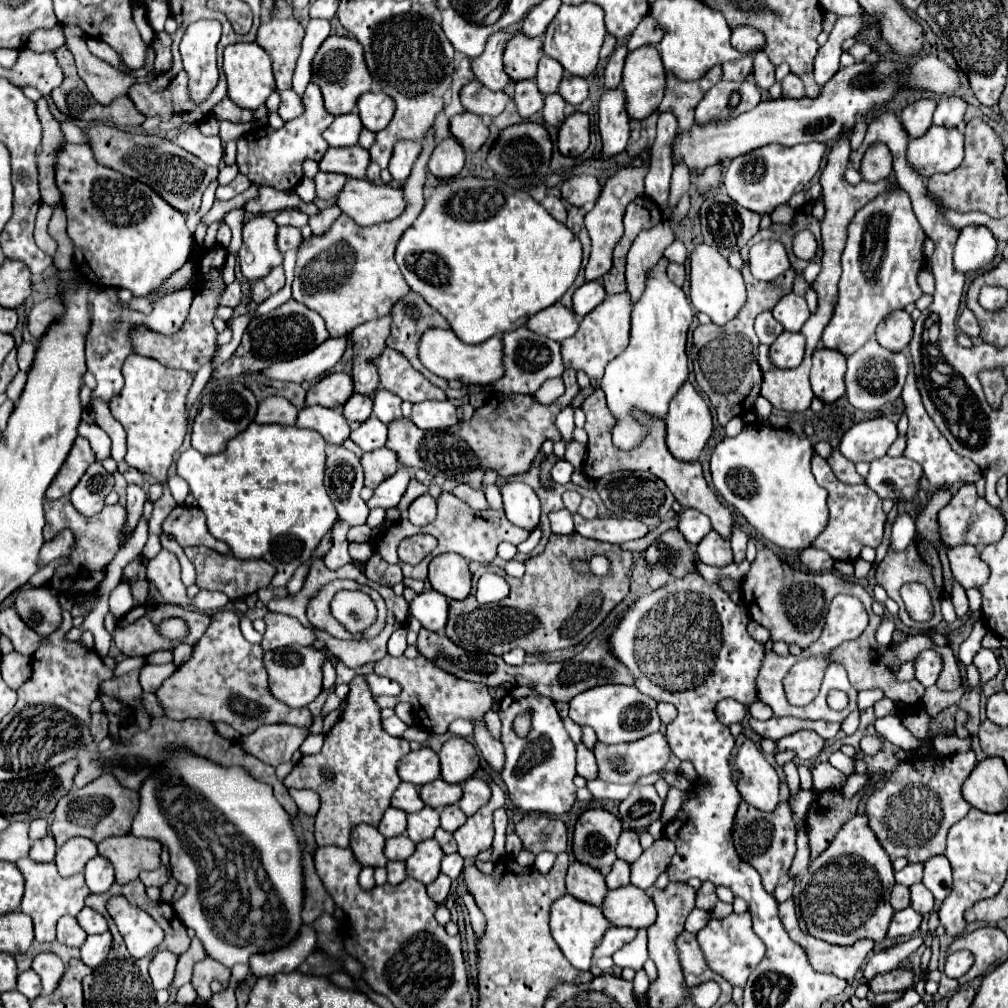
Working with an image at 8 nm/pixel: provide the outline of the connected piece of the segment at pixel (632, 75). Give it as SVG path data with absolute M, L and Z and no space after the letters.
M654 46L628 52L622 88L626 96L626 112L630 118L644 120L656 112L664 96L664 66Z

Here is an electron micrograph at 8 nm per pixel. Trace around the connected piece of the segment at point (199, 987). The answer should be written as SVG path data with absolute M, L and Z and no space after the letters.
M206 958L202 962L198 962L194 966L194 976L192 976L192 984L198 992L200 998L204 998L208 1002L210 998L210 982L212 980L218 980L224 988L228 988L230 984L230 970L224 968L224 964L212 960L212 958Z

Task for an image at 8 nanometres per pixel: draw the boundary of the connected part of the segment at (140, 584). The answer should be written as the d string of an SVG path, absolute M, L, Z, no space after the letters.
M136 580L130 584L132 586L132 596L134 596L134 604L146 604L148 600L148 580Z

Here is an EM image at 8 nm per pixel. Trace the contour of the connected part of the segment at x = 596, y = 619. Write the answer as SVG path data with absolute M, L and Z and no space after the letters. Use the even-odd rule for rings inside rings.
M552 534L548 538L544 552L528 558L524 564L526 564L526 574L518 580L508 578L504 570L494 568L494 572L500 574L510 584L510 594L500 602L480 604L476 600L476 592L470 592L470 596L464 600L450 600L450 616L446 622L446 636L454 644L464 646L464 648L476 648L480 652L490 652L496 656L502 656L504 652L514 650L514 648L522 648L526 654L544 654L544 652L576 646L582 640L586 640L586 636L590 636L604 622L604 618L610 614L610 610L614 606L618 606L626 598L626 594L630 592L630 578L628 576L634 566L634 556L632 556L632 552L626 552L616 544L590 540L580 534L568 534L568 536ZM580 554L586 554L586 562L590 562L590 558L596 554L606 556L610 560L608 574L594 576L594 574L576 572L572 562L576 558L580 558Z

